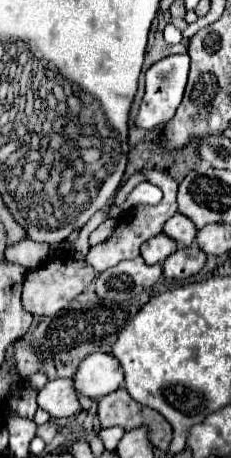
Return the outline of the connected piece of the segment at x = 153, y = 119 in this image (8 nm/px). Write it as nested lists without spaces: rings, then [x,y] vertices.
[[[174,54],[174,56],[168,56],[160,62],[156,62],[154,66],[148,68],[146,72],[146,94],[142,98],[142,104],[140,104],[140,112],[134,120],[136,128],[142,128],[142,130],[152,130],[156,128],[158,124],[166,124],[174,118],[176,114],[176,108],[180,106],[182,102],[182,96],[184,96],[184,86],[186,86],[186,78],[188,78],[188,68],[190,68],[190,56],[188,54]]]

